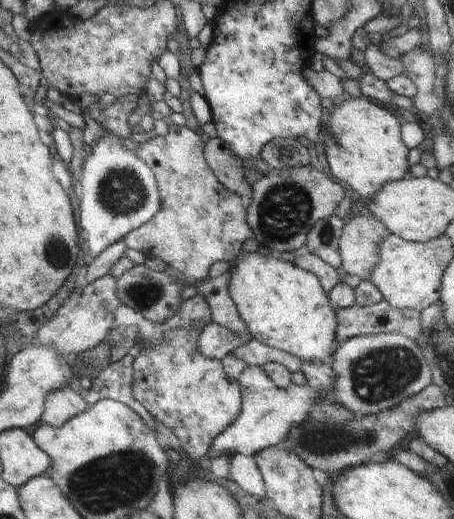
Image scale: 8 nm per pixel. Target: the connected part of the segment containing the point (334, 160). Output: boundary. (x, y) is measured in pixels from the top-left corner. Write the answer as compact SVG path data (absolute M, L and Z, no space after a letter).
M366 97L351 98L342 105L335 106L335 108L334 113L330 113L328 109L325 111L321 141L325 145L325 153L332 175L336 179L348 183L352 187L356 198L369 200L386 183L413 177L411 173L408 173L408 146L400 137L400 123L388 109L374 104Z

